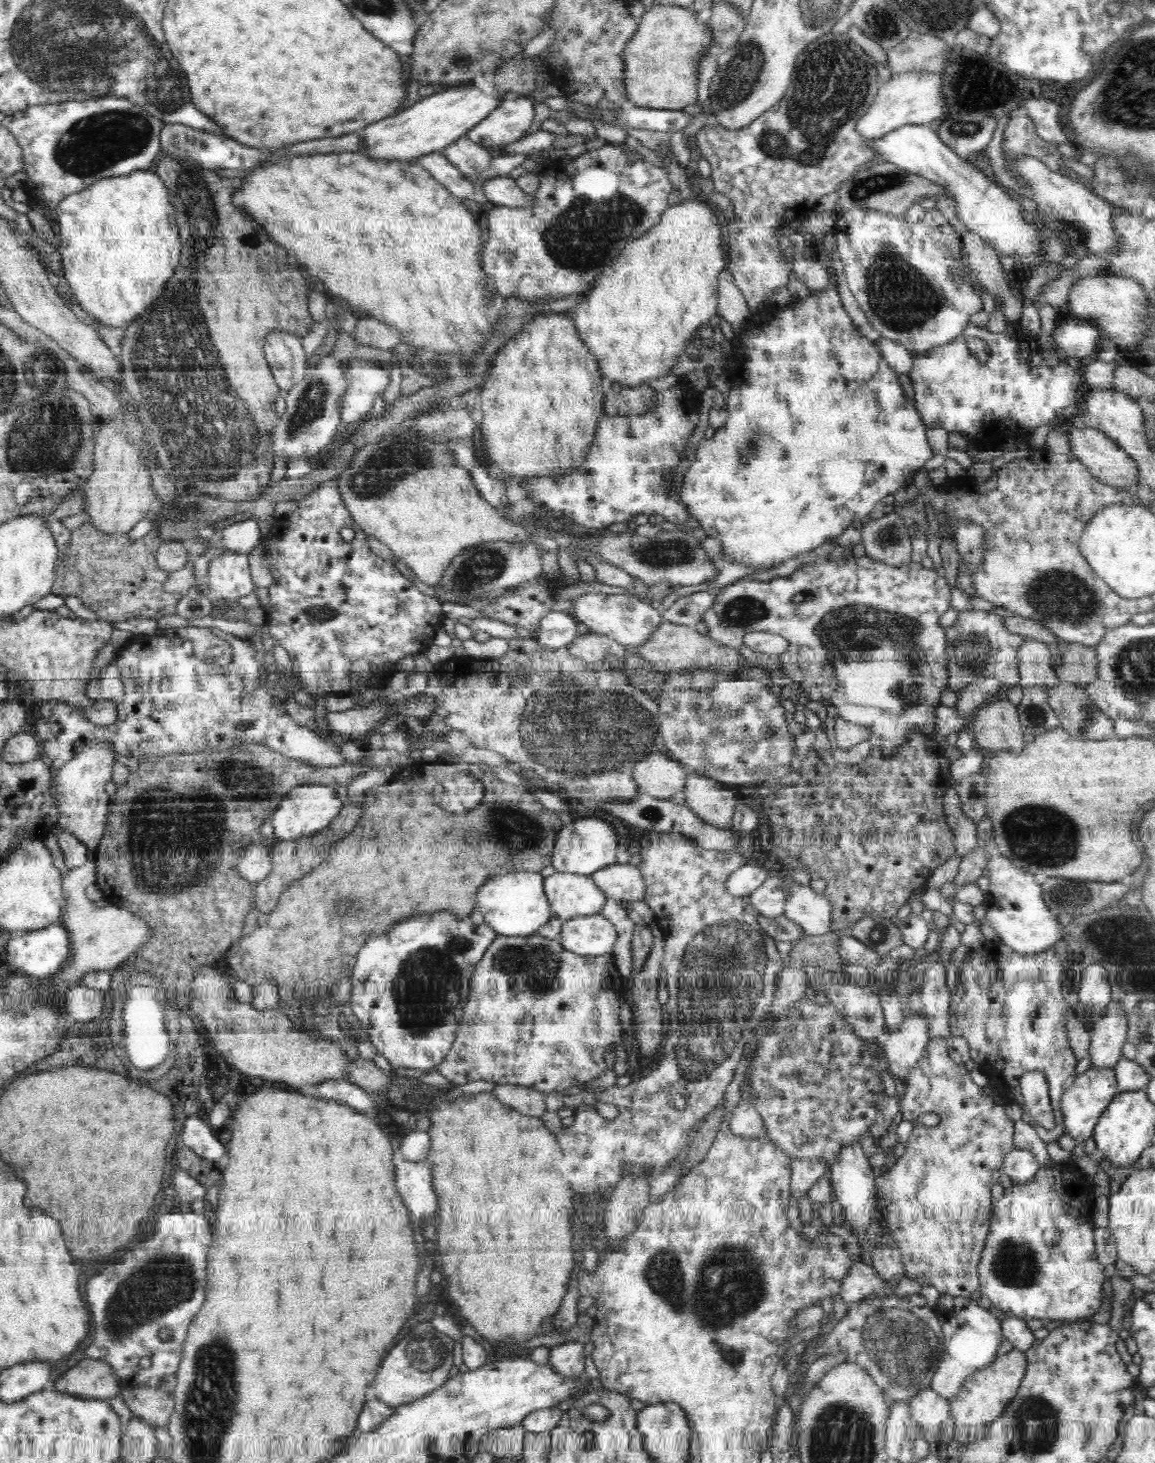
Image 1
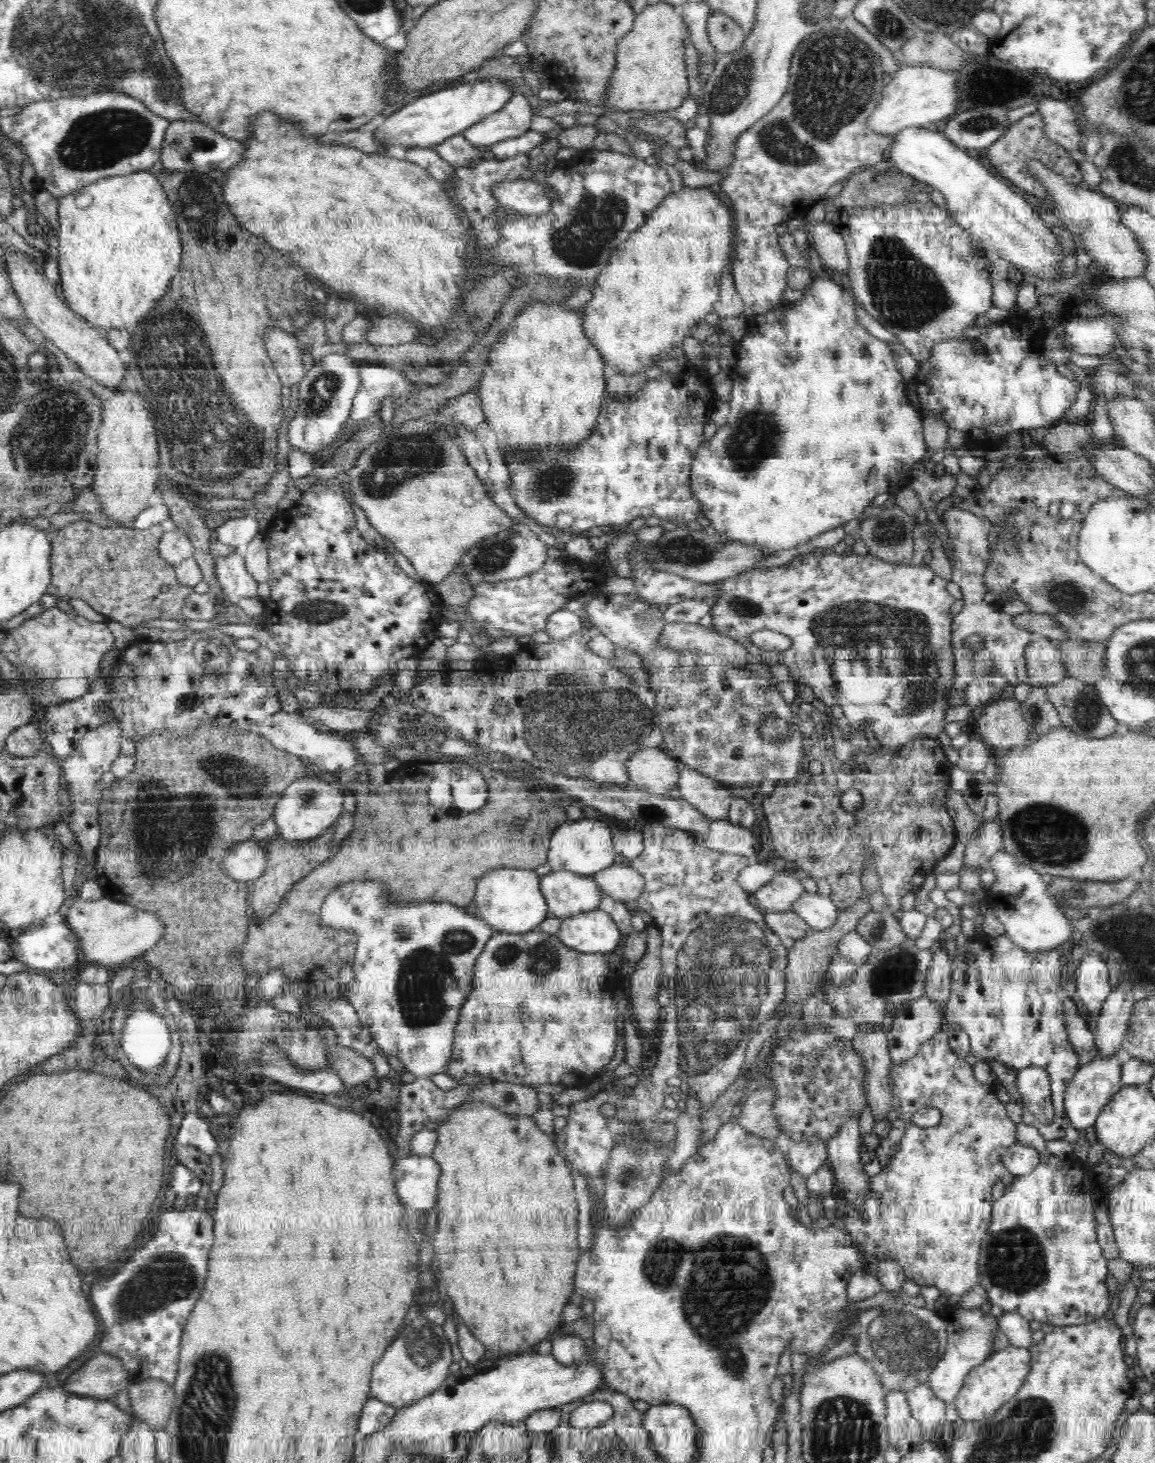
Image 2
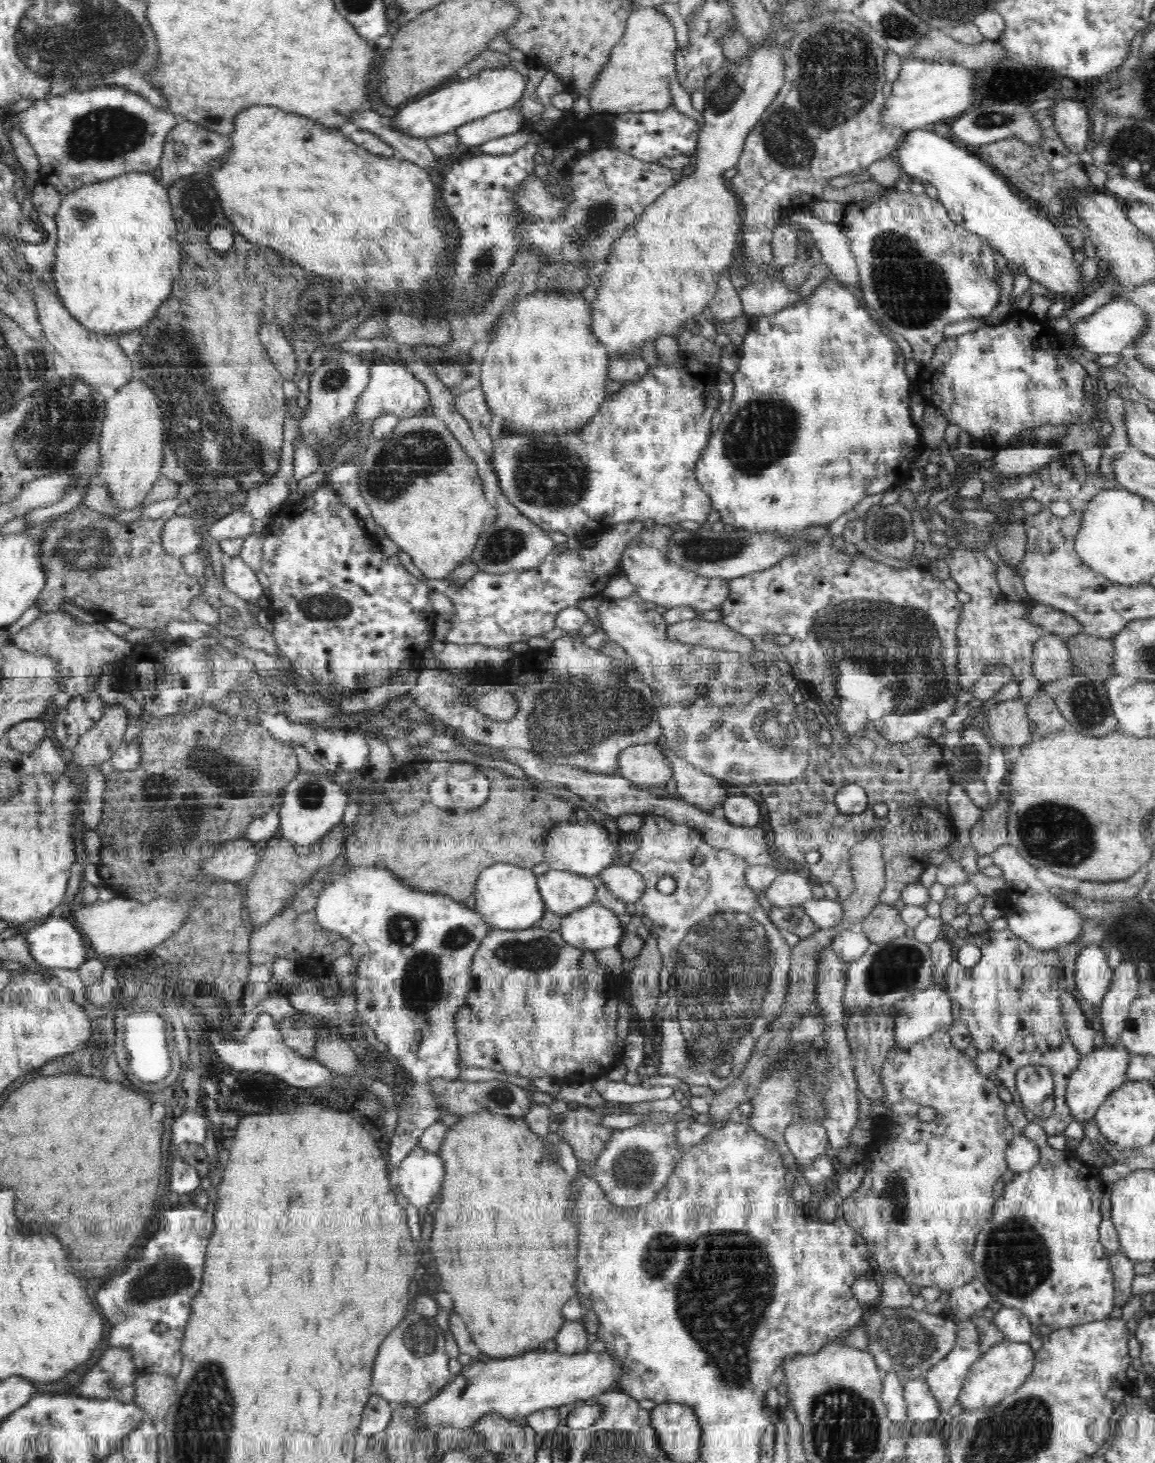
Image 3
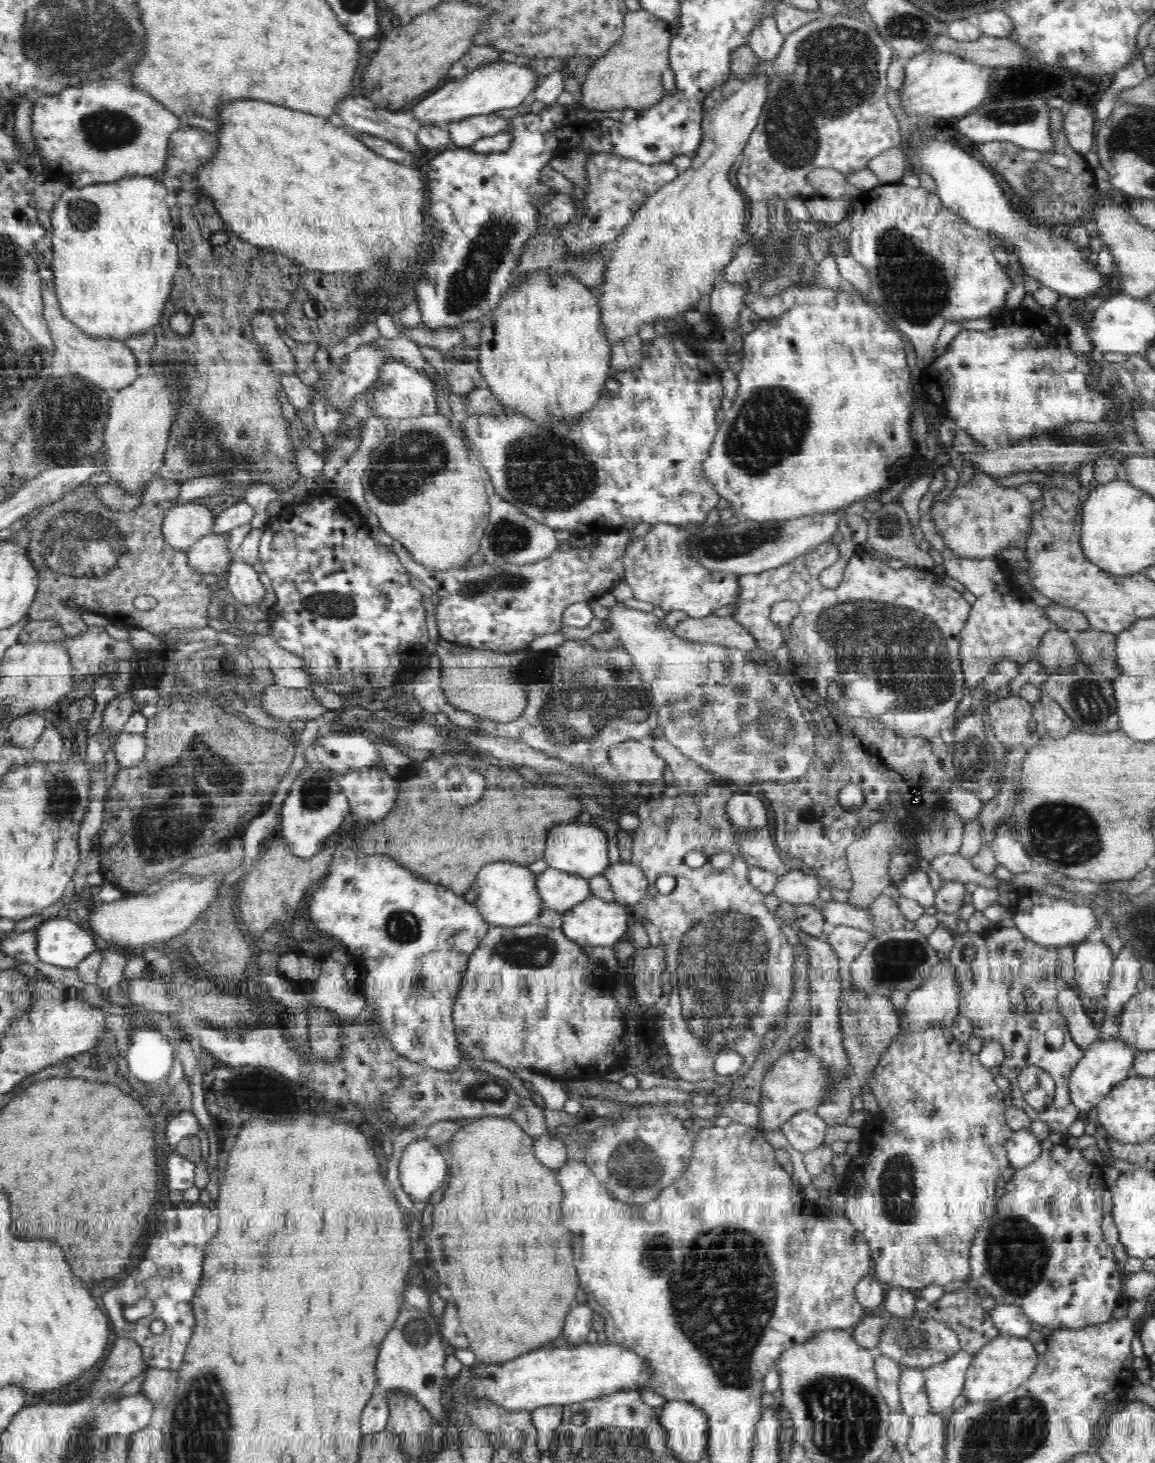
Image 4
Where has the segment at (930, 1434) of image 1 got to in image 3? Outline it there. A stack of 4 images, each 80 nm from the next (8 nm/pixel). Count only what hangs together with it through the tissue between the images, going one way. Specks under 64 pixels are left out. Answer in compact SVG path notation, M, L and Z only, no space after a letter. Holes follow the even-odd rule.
M924 1376L912 1378L903 1384L904 1401L908 1407L908 1418L926 1428L938 1420L940 1405L934 1400Z

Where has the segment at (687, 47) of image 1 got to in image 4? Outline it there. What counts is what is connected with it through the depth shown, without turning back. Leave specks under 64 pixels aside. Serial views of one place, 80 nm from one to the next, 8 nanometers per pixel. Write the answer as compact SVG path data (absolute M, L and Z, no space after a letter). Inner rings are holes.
M642 8L627 11L623 33L606 54L587 68L581 82L581 103L597 111L639 110L658 103L663 96L662 74L669 66L668 48L671 26L664 19Z

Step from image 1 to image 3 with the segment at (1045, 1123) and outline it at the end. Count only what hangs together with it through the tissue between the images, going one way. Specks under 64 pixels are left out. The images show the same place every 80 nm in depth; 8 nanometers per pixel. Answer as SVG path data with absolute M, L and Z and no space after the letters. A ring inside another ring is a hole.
M1042 1065L1023 1066L1015 1076L1022 1106L1039 1119L1049 1119L1054 1112L1054 1081L1050 1069Z

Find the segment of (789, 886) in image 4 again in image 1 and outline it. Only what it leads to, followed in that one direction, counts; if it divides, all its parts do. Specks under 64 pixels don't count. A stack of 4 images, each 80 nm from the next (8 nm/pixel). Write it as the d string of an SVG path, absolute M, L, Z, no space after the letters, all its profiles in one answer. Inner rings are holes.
M773 873L772 878L749 894L755 913L766 918L776 918L783 914L786 897L786 880L779 878L779 873Z

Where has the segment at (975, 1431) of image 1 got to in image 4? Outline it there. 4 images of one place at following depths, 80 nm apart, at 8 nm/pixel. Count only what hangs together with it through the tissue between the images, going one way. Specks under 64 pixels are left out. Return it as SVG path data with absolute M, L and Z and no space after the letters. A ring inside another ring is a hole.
M1000 1334L978 1352L965 1374L963 1395L969 1402L999 1399L1016 1390L1036 1370L1039 1355L1027 1338Z

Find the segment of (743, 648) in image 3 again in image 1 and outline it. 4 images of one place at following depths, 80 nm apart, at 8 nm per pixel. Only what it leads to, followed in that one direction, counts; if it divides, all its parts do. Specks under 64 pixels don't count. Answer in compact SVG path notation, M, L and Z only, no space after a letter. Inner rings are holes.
M668 621L658 626L649 636L649 640L644 645L635 647L625 647L626 654L639 656L649 662L650 668L656 672L666 672L666 670L686 670L687 667L701 667L701 670L712 668L720 670L725 674L734 674L742 666L740 664L740 651L733 647L726 646L725 643L718 642L711 636L702 636L695 627L674 624Z

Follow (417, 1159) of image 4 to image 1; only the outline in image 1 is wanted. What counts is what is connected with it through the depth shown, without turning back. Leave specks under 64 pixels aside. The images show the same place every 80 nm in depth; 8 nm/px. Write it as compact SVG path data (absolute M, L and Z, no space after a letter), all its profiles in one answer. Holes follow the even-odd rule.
M428 1158L420 1162L408 1162L407 1160L397 1159L395 1165L395 1185L406 1209L410 1210L412 1218L416 1218L416 1220L426 1218L427 1222L431 1217L437 1215L438 1197L433 1187L433 1163Z

